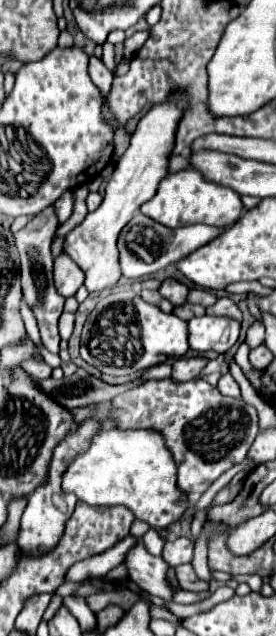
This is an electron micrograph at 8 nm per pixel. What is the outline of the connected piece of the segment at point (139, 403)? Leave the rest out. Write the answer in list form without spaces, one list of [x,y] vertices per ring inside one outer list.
[[[172,379],[148,381],[114,397],[110,417],[120,429],[156,429],[164,435],[178,465],[178,487],[184,493],[202,495],[224,471],[240,463],[256,439],[256,409],[242,399],[220,395],[204,379],[172,383]]]

